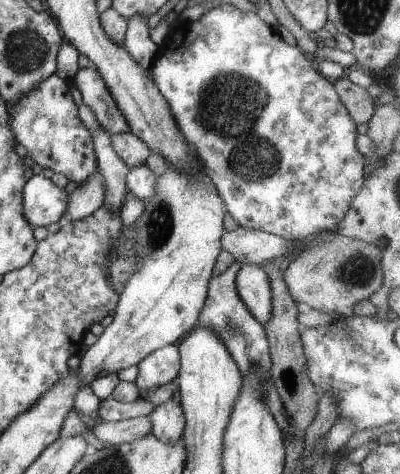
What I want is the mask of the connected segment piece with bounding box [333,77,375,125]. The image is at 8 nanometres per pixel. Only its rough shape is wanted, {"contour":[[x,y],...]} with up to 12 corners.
{"contour":[[345,77],[334,90],[353,123],[367,123],[375,110],[364,88]]}

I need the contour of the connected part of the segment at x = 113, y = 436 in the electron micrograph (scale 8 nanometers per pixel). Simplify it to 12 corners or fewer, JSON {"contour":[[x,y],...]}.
{"contour":[[149,418],[99,421],[94,437],[107,445],[149,434]]}

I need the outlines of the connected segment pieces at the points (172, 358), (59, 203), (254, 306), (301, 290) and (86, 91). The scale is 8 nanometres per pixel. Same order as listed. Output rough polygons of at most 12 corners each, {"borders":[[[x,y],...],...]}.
{"borders":[[[176,343],[153,350],[136,366],[134,384],[145,392],[176,379]],[[42,175],[21,190],[23,218],[48,227],[65,212],[67,192]],[[241,263],[235,292],[261,324],[269,317],[269,282],[257,264]],[[334,234],[282,271],[293,302],[349,317],[379,248]],[[79,68],[70,83],[110,135],[129,132],[96,70]]]}

